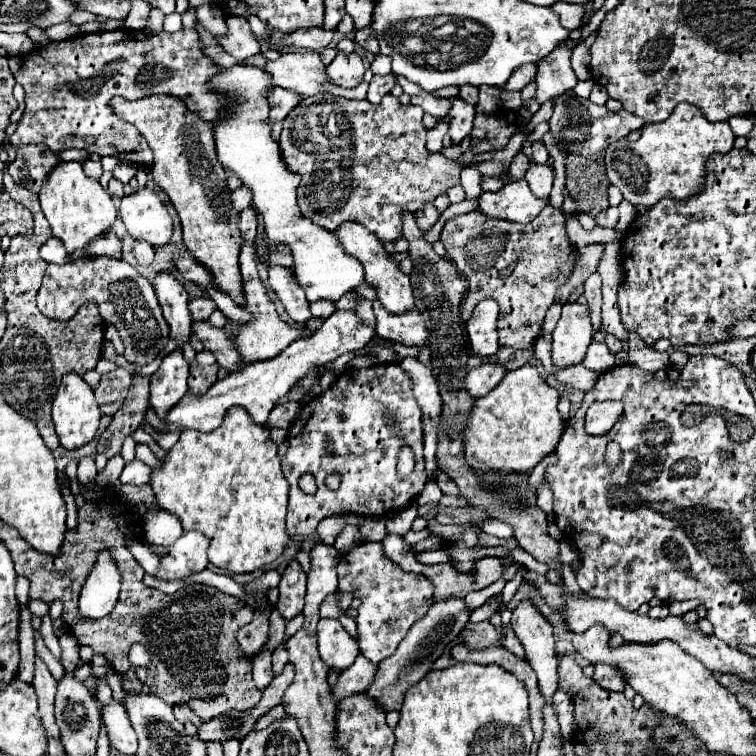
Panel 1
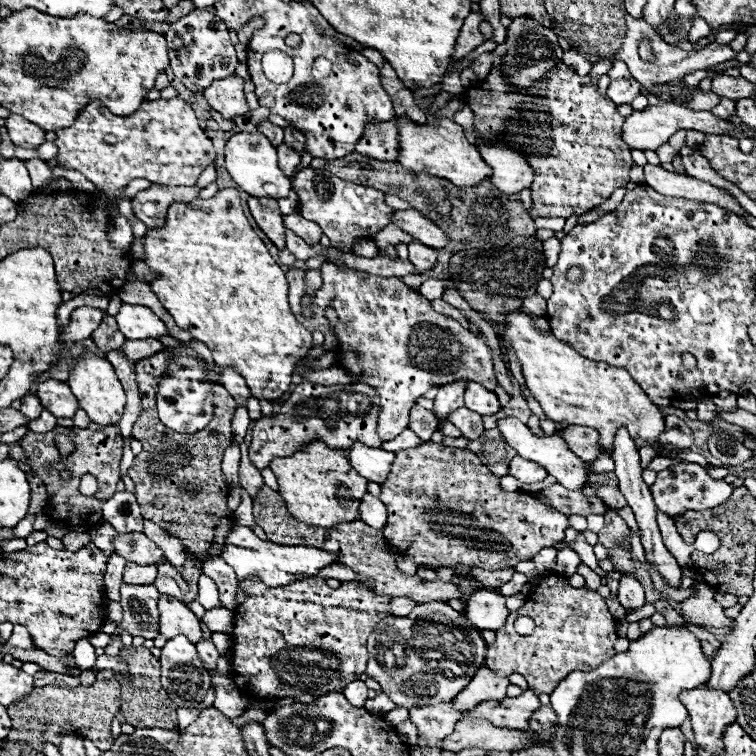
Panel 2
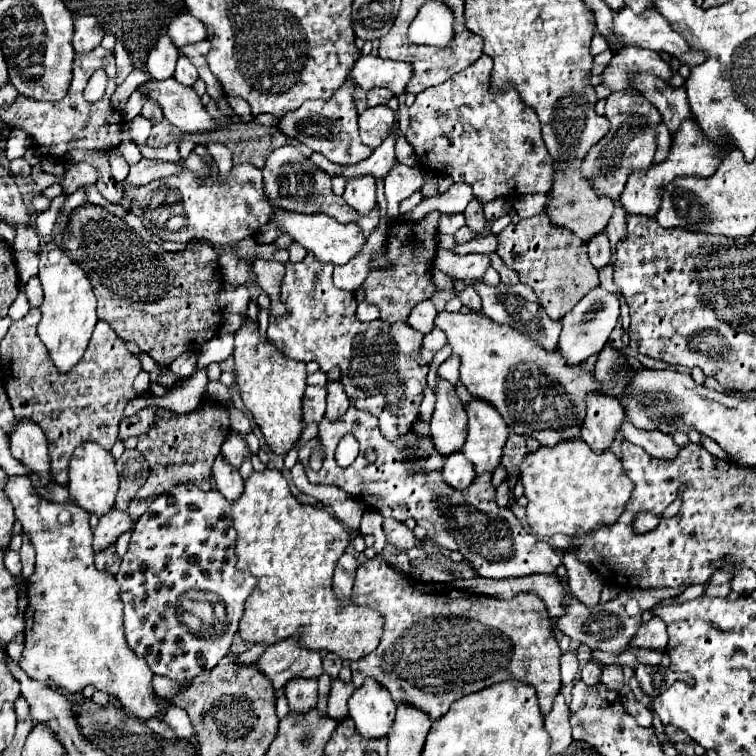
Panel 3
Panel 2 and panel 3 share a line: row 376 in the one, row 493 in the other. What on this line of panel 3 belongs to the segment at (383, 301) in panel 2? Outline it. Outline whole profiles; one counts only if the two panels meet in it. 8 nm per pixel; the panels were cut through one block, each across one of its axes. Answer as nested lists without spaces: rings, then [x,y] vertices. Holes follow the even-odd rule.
[[[350,406],[344,418],[336,424],[324,418],[318,424],[318,436],[298,448],[298,460],[304,466],[310,484],[338,486],[370,508],[376,508],[382,516],[392,516],[400,522],[404,522],[406,518],[414,518],[418,526],[426,528],[428,540],[448,548],[450,552],[462,552],[464,560],[470,562],[472,568],[478,570],[478,574],[484,578],[554,574],[562,564],[562,556],[556,548],[552,548],[546,540],[530,534],[510,512],[510,508],[498,508],[496,490],[490,484],[490,476],[480,476],[480,480],[474,480],[464,492],[448,488],[448,484],[440,480],[444,456],[436,452],[430,438],[420,438],[416,432],[410,432],[396,442],[388,442],[380,434],[378,420],[370,412],[362,412]],[[344,434],[356,436],[356,440],[360,442],[360,456],[364,456],[366,448],[374,448],[378,460],[362,468],[340,468],[334,460],[334,450]],[[318,446],[326,450],[326,460],[324,466],[314,472],[308,466],[308,458]]]

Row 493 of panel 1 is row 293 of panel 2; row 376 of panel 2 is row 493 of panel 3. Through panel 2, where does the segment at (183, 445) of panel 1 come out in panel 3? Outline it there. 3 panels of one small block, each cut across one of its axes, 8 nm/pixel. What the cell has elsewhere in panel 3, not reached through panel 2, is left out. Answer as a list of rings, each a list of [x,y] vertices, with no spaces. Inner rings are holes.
[[[270,468],[264,472],[254,472],[246,480],[244,494],[240,500],[236,500],[236,504],[232,504],[232,518],[238,532],[236,556],[240,566],[248,568],[250,574],[258,578],[258,586],[248,598],[244,618],[240,620],[238,634],[244,642],[272,646],[280,640],[296,636],[300,648],[328,650],[338,654],[342,660],[360,660],[376,650],[384,632],[382,614],[368,606],[358,606],[352,600],[342,602],[332,590],[332,574],[336,562],[352,542],[350,530],[340,520],[336,520],[326,508],[320,510],[300,504],[292,496],[286,478],[278,470]]]

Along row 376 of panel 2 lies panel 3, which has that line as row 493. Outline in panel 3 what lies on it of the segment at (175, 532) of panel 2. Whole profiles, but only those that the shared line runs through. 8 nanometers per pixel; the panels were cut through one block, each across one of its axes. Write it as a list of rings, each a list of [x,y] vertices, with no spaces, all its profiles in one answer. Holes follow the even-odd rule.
[[[202,402],[196,410],[188,414],[176,414],[176,412],[158,408],[154,426],[150,428],[150,432],[138,438],[138,452],[150,462],[150,478],[138,490],[136,498],[130,502],[128,506],[128,512],[132,514],[130,518],[136,522],[136,518],[142,516],[142,512],[150,506],[150,502],[156,496],[164,494],[168,488],[172,488],[172,484],[194,482],[196,486],[200,486],[200,490],[210,490],[212,488],[208,480],[210,468],[228,432],[230,432],[228,410],[226,406],[218,406],[216,402],[214,404]]]

